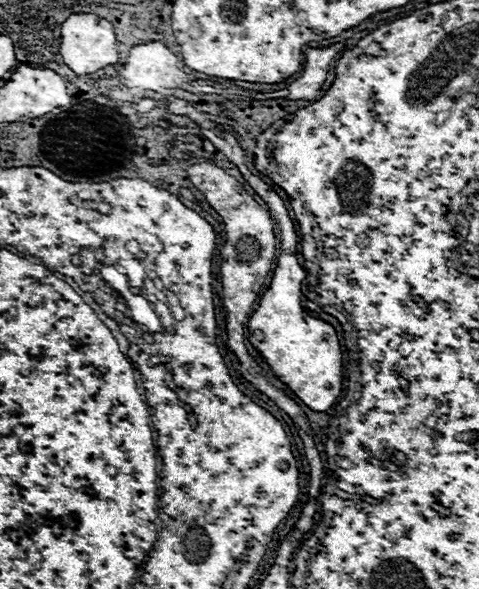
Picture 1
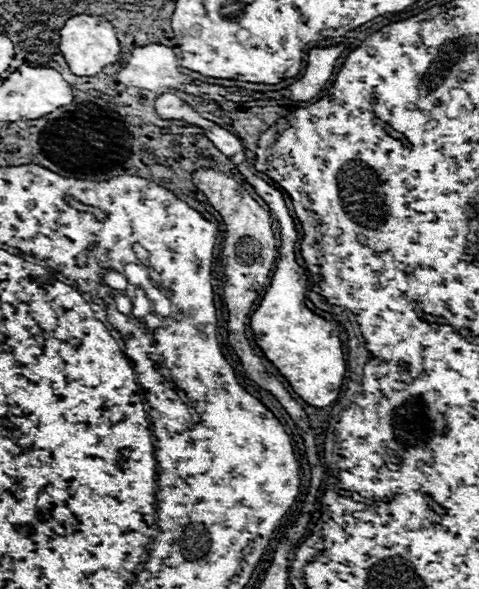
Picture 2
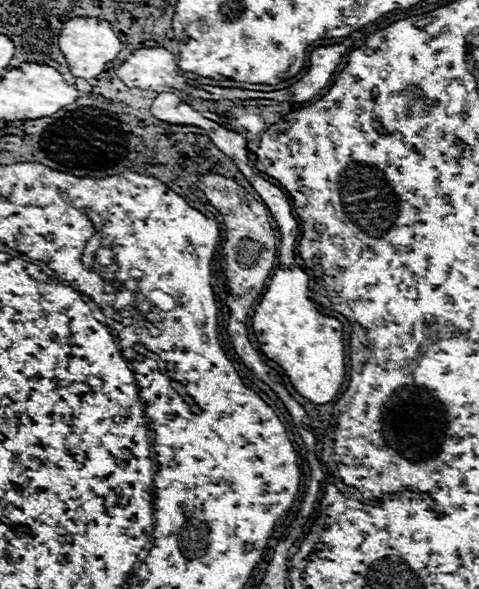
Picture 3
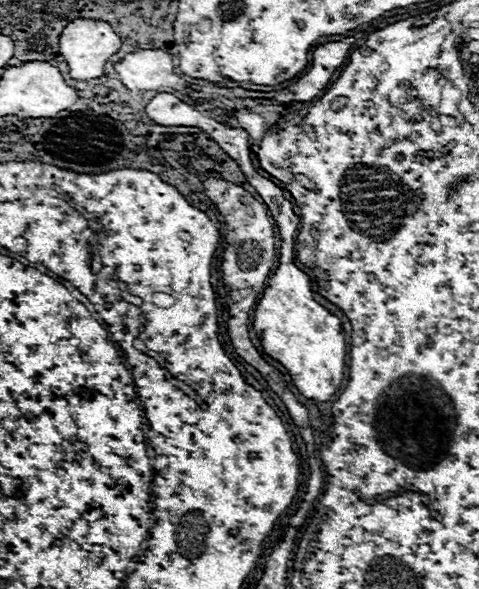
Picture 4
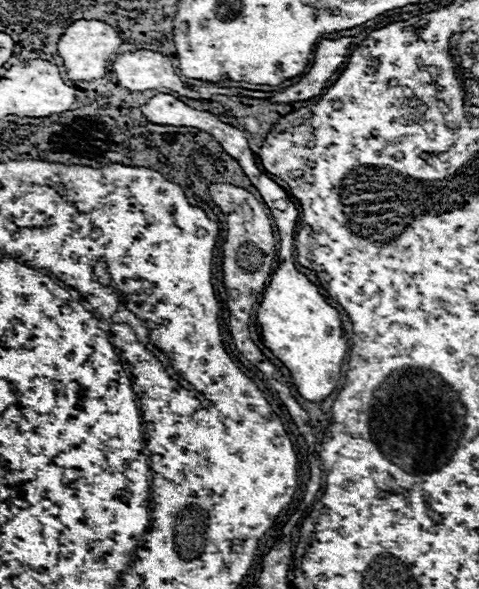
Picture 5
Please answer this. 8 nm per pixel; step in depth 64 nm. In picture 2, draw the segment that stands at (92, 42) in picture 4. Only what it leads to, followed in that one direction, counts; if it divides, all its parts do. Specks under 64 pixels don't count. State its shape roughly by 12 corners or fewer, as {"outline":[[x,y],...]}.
{"outline":[[72,16],[60,52],[76,76],[96,76],[120,56],[102,16]]}

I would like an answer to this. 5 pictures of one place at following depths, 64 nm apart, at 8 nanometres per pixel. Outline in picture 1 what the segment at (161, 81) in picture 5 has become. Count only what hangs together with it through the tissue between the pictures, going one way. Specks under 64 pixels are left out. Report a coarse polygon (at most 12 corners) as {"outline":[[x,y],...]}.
{"outline":[[162,42],[132,46],[120,82],[180,88],[188,80]]}

